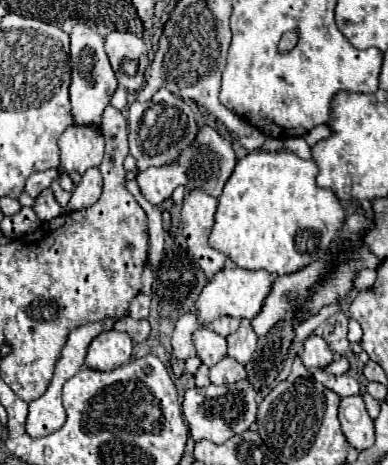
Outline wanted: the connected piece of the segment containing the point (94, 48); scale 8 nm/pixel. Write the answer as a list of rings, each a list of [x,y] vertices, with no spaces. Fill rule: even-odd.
[[[78,22],[70,34],[72,40],[72,50],[70,50],[70,60],[72,60],[72,84],[70,84],[70,102],[72,102],[72,112],[76,124],[100,124],[102,110],[110,102],[110,94],[116,90],[118,82],[116,76],[110,68],[108,56],[104,52],[104,38],[90,28],[86,22]]]

